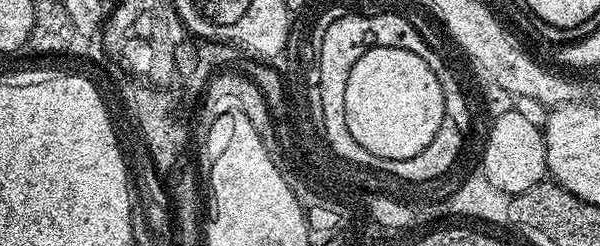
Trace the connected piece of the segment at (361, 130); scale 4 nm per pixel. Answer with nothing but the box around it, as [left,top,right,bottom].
[344,48,443,159]

